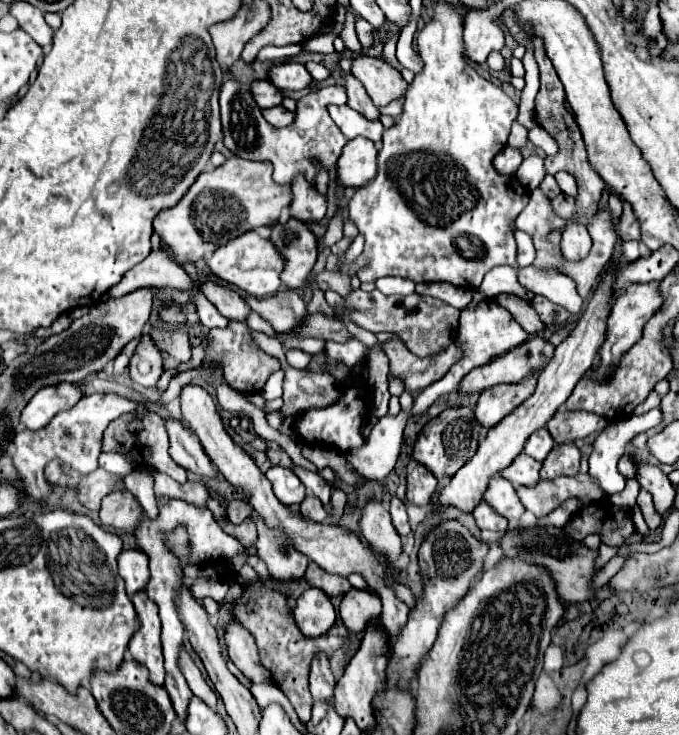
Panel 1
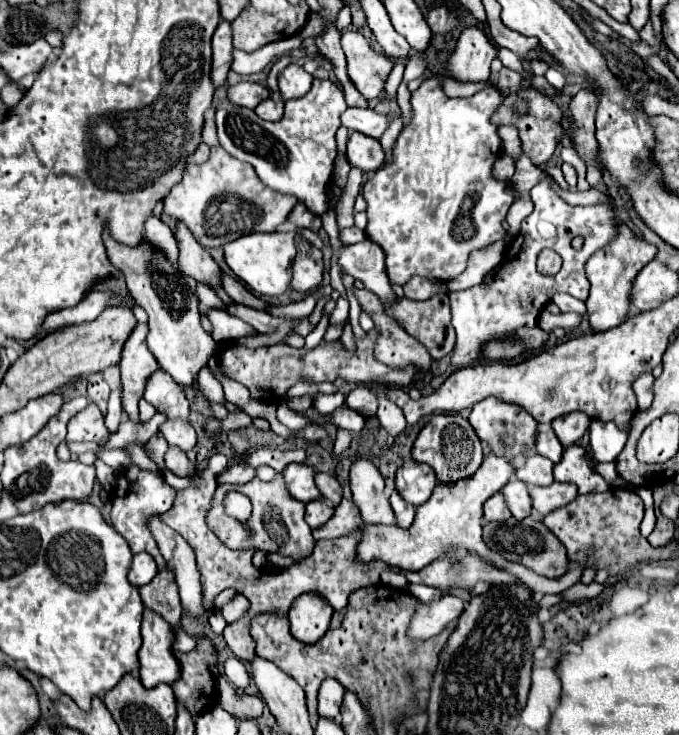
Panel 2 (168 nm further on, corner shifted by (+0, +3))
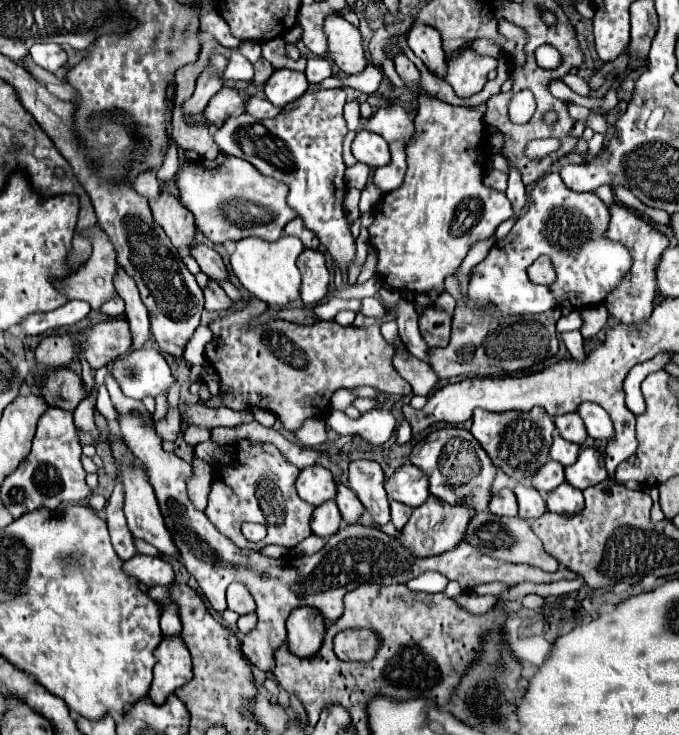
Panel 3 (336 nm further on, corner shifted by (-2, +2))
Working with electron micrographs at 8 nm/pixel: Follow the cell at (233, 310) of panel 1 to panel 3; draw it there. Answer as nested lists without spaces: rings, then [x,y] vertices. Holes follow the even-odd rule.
[[[160,193],[150,201],[150,209],[156,223],[160,223],[170,241],[176,243],[174,247],[188,251],[194,243],[194,215],[180,203],[180,199],[170,193]]]

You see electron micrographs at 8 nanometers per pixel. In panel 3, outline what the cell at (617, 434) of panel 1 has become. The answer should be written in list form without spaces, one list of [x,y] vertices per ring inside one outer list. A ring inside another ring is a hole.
[[[586,401],[586,403],[580,403],[576,413],[582,417],[586,431],[592,439],[598,439],[598,441],[610,441],[612,439],[612,435],[614,435],[612,421],[600,405]]]

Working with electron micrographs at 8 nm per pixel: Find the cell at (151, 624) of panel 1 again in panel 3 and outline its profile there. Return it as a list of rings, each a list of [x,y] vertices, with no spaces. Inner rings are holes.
[[[164,639],[156,649],[158,663],[154,665],[154,679],[150,687],[150,699],[162,705],[170,693],[186,685],[192,679],[192,659],[190,651],[184,647],[182,639]]]

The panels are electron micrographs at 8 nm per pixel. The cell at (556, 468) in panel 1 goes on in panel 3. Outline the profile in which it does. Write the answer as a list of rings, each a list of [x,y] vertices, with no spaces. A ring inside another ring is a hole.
[[[584,449],[578,455],[578,461],[570,467],[566,467],[566,481],[584,491],[586,487],[592,487],[600,481],[608,479],[606,467],[604,467],[604,459],[596,449]]]

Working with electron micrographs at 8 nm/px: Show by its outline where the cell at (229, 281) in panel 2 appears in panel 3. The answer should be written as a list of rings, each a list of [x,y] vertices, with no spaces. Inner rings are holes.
[[[194,243],[192,249],[190,249],[190,255],[196,259],[196,263],[200,265],[200,269],[210,279],[214,279],[214,281],[216,279],[228,279],[228,271],[226,271],[226,267],[222,263],[222,257],[214,249],[206,247],[204,243]]]

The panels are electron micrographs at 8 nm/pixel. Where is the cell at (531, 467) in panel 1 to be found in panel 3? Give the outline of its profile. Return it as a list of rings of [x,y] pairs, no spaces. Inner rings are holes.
[[[548,461],[544,467],[540,467],[540,471],[534,475],[532,485],[540,491],[540,493],[548,493],[552,489],[556,489],[558,485],[562,485],[566,481],[564,477],[564,467],[556,461]]]

